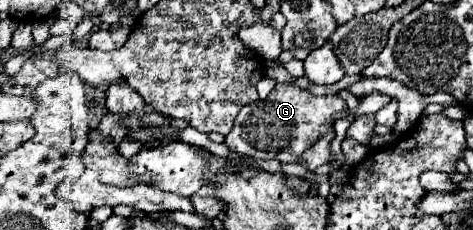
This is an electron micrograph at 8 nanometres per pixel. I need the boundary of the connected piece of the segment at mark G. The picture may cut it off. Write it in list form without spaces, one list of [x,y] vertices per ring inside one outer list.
[[[276,84],[264,102],[258,100],[242,106],[234,128],[226,136],[226,146],[240,154],[248,154],[248,146],[254,146],[256,150],[268,152],[268,156],[276,158],[278,162],[300,164],[302,154],[330,130],[332,118],[342,110],[346,110],[346,102],[338,94],[314,96],[298,86]]]

